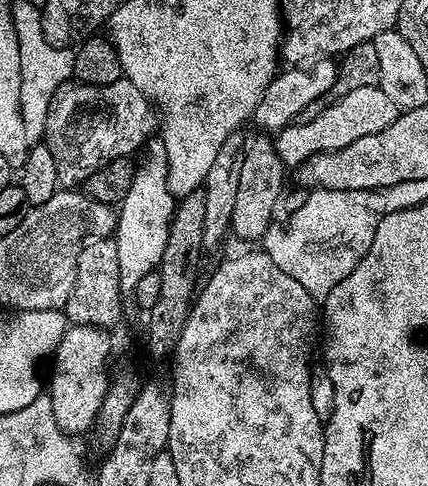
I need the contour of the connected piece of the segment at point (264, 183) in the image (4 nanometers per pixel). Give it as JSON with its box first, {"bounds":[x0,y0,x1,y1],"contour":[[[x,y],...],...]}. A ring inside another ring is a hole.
{"bounds":[229,134,288,241],"contour":[[[258,134],[245,145],[243,161],[241,163],[240,183],[237,188],[236,206],[233,207],[229,231],[242,240],[261,241],[266,235],[270,225],[275,223],[274,207],[279,207],[284,196],[282,179],[288,173],[288,168],[283,164],[280,154],[275,148],[275,141],[269,135]]]}

